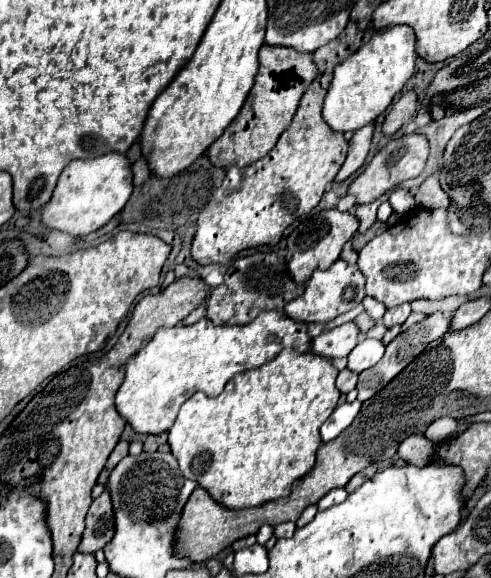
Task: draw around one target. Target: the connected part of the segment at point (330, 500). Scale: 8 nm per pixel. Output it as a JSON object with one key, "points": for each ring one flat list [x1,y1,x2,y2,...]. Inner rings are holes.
{"points":[[334,488,334,490,330,490,324,498,320,498,320,502,318,502,318,510,326,510,326,508,332,508,332,506,336,506,336,504,340,504,344,498,348,496,348,492,344,490,344,488]]}

